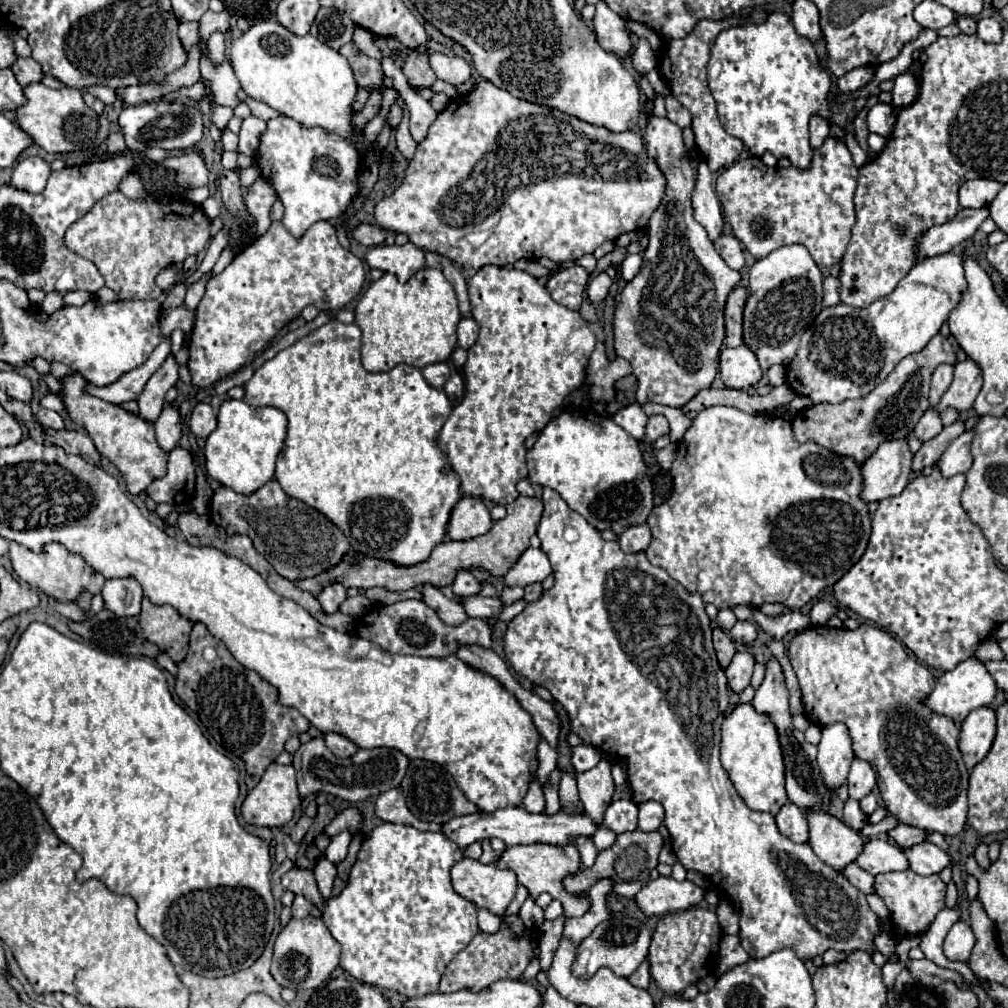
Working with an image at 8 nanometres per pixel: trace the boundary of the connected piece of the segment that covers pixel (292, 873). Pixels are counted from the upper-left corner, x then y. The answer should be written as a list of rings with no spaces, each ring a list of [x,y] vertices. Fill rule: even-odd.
[[[291,868],[291,870],[283,876],[283,888],[285,888],[285,890],[291,890],[293,894],[305,896],[309,902],[313,902],[317,908],[323,910],[323,900],[321,900],[321,896],[319,896],[313,870]]]

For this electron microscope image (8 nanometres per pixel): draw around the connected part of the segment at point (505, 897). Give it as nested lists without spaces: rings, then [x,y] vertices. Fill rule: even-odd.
[[[467,856],[451,868],[451,882],[459,896],[497,916],[505,914],[517,890],[517,880],[511,870],[501,870],[495,864],[481,864]]]

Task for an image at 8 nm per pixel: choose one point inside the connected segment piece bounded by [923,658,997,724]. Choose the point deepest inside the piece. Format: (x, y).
(957, 692)

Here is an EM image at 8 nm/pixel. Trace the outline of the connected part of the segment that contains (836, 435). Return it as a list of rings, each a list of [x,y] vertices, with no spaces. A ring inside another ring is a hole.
[[[941,334],[933,336],[931,342],[917,354],[911,354],[907,358],[903,358],[897,368],[889,374],[889,378],[879,384],[873,392],[869,392],[865,398],[859,400],[845,400],[841,404],[817,404],[811,406],[807,410],[801,410],[793,416],[793,434],[797,442],[815,442],[835,454],[843,454],[847,458],[855,458],[855,462],[865,464],[865,460],[877,450],[879,444],[887,442],[887,440],[899,440],[899,438],[907,438],[909,432],[913,430],[913,424],[919,422],[919,418],[931,408],[927,396],[929,396],[929,380],[931,374],[935,370],[935,366],[939,366],[941,362],[953,362],[955,364],[955,350],[949,344],[947,338],[943,338]]]

